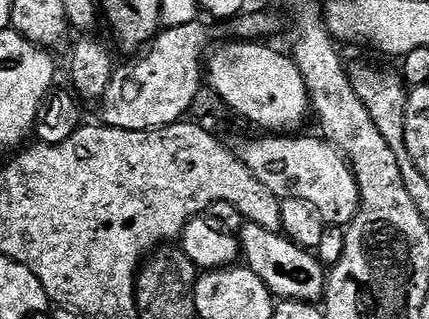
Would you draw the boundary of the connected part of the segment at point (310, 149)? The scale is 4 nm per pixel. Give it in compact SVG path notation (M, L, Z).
M264 137L257 143L244 143L238 148L240 160L281 199L297 199L318 209L325 224L347 228L360 212L360 186L352 172L352 166L327 139L286 139L290 137Z

